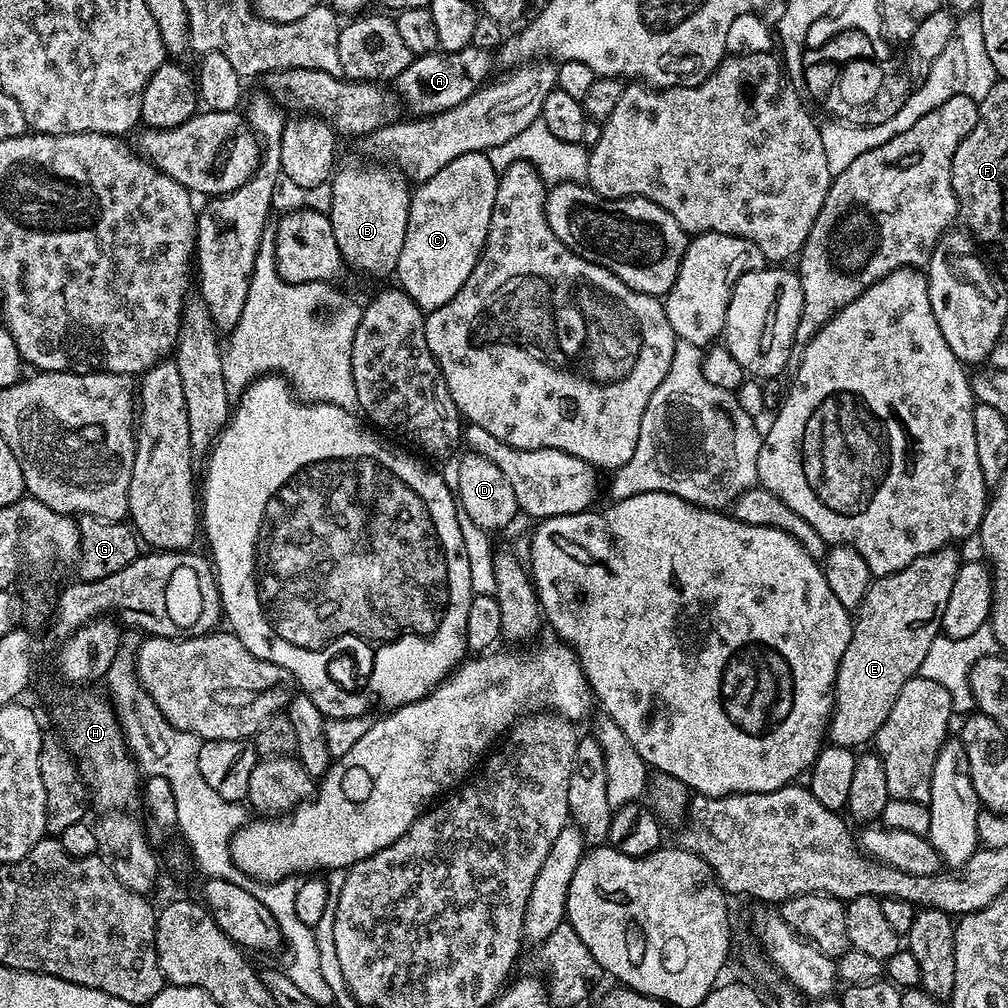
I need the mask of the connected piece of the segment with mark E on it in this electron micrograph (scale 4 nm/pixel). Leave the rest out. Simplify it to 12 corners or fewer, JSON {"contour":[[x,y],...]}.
{"contour":[[952,546],[873,579],[826,733],[875,741],[941,635]]}

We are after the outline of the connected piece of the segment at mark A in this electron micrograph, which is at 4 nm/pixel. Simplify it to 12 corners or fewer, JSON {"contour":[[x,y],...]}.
{"contour":[[468,45],[415,57],[394,81],[415,115],[484,86],[493,53]]}

